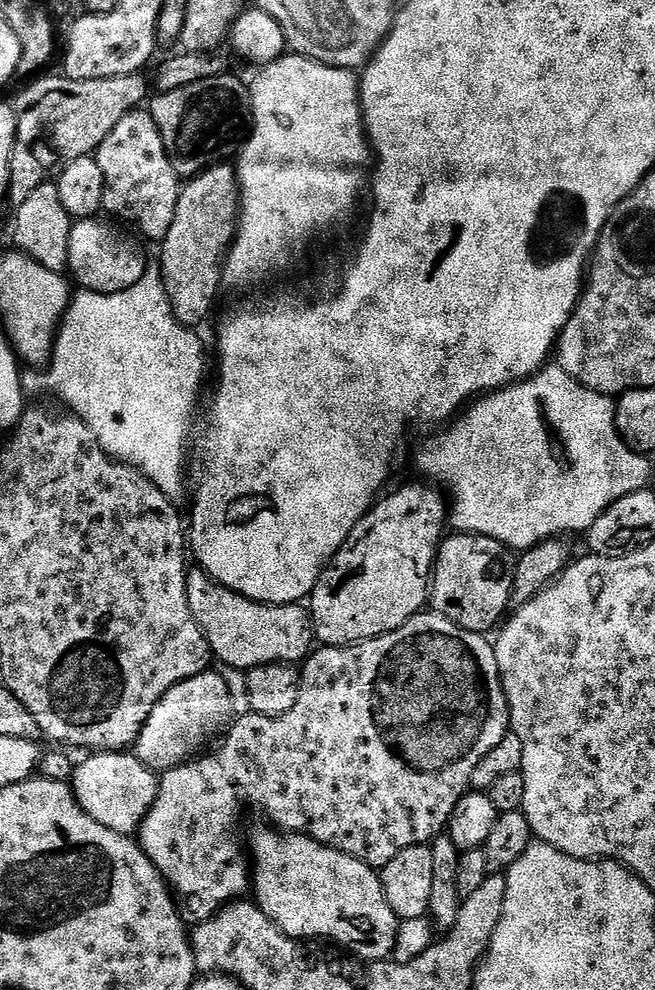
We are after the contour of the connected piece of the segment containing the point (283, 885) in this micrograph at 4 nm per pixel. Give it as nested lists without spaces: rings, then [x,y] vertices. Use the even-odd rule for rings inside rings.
[[[272,826],[267,827],[268,828],[254,829],[252,832],[252,844],[250,840],[250,884],[254,889],[254,903],[257,904],[287,936],[292,936],[298,941],[312,942],[320,938],[316,936],[325,936],[328,940],[337,940],[337,942],[341,944],[339,947],[343,949],[345,953],[351,954],[355,959],[366,961],[389,959],[395,948],[395,940],[398,938],[401,921],[394,914],[394,910],[390,910],[390,902],[386,902],[386,894],[382,890],[382,882],[380,881],[377,869],[372,868],[369,864],[363,864],[358,858],[354,858],[350,854],[339,852],[330,846],[326,846],[322,842],[318,842],[314,838],[305,836],[303,832],[285,832],[277,830]]]

